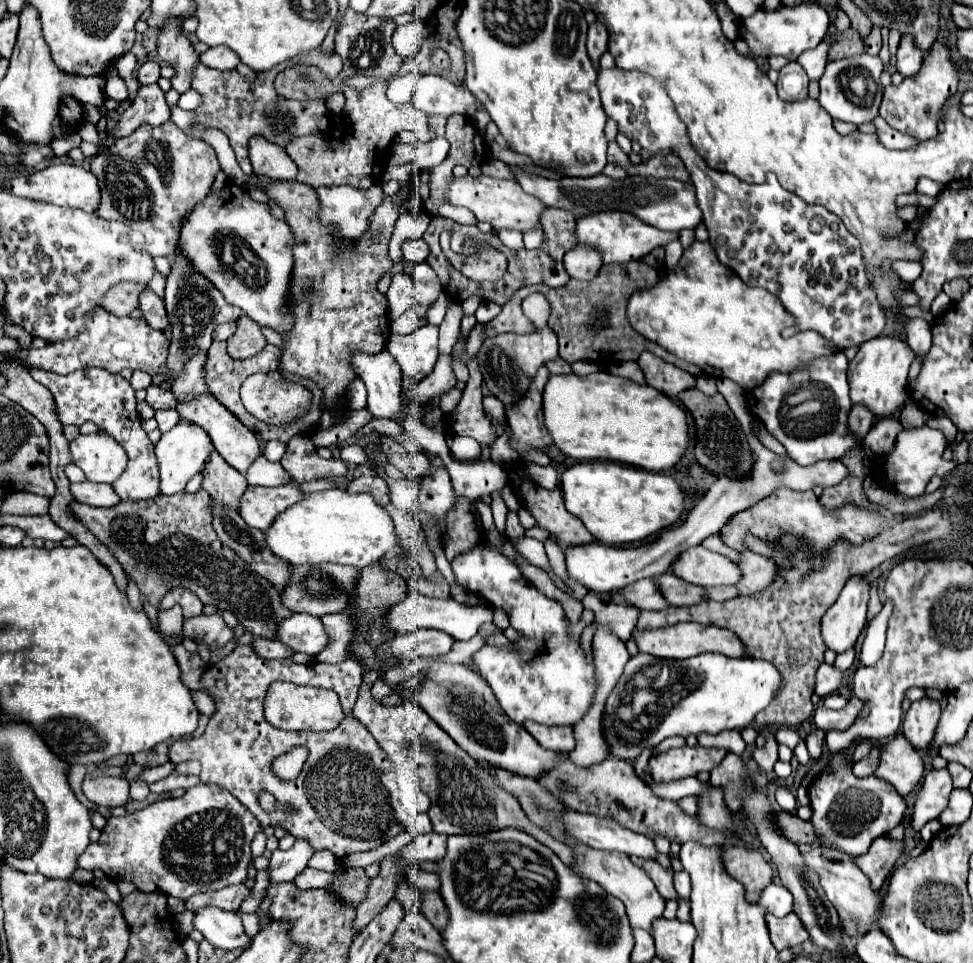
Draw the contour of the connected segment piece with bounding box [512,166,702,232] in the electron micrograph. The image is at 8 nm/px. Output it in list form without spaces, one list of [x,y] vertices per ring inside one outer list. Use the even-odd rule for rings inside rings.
[[[512,166],[518,184],[524,192],[536,196],[546,208],[560,208],[574,214],[574,218],[582,218],[596,212],[630,212],[640,218],[644,224],[652,224],[658,230],[678,232],[684,228],[696,228],[702,220],[702,212],[696,204],[696,194],[692,184],[684,184],[678,180],[660,180],[660,178],[642,178],[642,176],[628,176],[624,180],[610,178],[606,174],[572,180],[572,178],[558,178],[548,180],[542,176],[532,176],[522,172],[518,166]]]

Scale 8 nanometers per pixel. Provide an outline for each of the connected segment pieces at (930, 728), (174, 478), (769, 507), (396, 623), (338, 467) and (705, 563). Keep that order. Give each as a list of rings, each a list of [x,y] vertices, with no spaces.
[[[922,698],[918,702],[912,702],[910,710],[906,712],[902,732],[916,750],[924,750],[932,742],[938,720],[940,720],[940,704],[936,700]]]
[[[178,422],[172,430],[164,432],[162,438],[160,438],[160,442],[154,448],[156,460],[158,460],[158,468],[160,468],[160,494],[172,496],[172,494],[182,492],[184,486],[186,486],[186,482],[194,474],[198,474],[202,470],[202,466],[208,462],[212,450],[214,450],[214,446],[208,440],[206,432],[202,432],[202,428],[196,426],[196,424]]]
[[[780,488],[780,490],[774,490],[770,496],[766,496],[762,502],[758,502],[756,506],[752,506],[750,510],[736,514],[722,528],[720,534],[722,534],[722,540],[726,542],[726,546],[730,546],[734,550],[746,548],[744,546],[746,532],[750,532],[766,542],[776,542],[780,538],[780,534],[794,534],[794,536],[802,536],[808,542],[808,546],[812,546],[814,552],[820,554],[822,550],[830,548],[838,538],[846,538],[854,544],[860,544],[864,540],[874,538],[882,530],[886,530],[886,522],[876,512],[868,512],[858,506],[844,506],[834,512],[826,512],[818,504],[814,492],[796,492],[790,488]]]
[[[410,592],[406,600],[398,602],[390,612],[388,612],[388,628],[394,630],[396,634],[410,634],[420,628],[434,628],[448,632],[456,640],[470,640],[472,636],[478,634],[480,626],[488,622],[488,606],[478,604],[478,606],[464,606],[456,602],[454,598],[428,598],[420,596],[416,592]]]
[[[294,436],[288,442],[282,466],[292,474],[296,482],[312,482],[322,478],[346,476],[348,468],[342,460],[324,460],[316,454],[316,446],[310,436]]]
[[[702,544],[684,550],[672,562],[672,572],[696,586],[724,586],[740,580],[740,570],[730,558],[712,552]]]

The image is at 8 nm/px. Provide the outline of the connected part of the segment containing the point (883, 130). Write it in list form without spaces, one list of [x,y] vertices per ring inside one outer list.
[[[878,116],[878,120],[874,124],[876,124],[876,134],[878,134],[880,142],[886,148],[892,148],[892,150],[910,150],[910,148],[916,148],[920,144],[920,140],[916,140],[914,136],[908,136],[908,134],[902,134],[902,132],[896,132],[894,128],[890,128],[880,116]]]

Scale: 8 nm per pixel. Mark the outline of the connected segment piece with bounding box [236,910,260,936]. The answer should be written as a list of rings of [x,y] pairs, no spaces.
[[[236,910],[236,914],[242,918],[242,924],[244,924],[244,930],[246,930],[248,936],[258,934],[260,926],[258,926],[258,916],[256,914],[244,914],[242,910]]]

